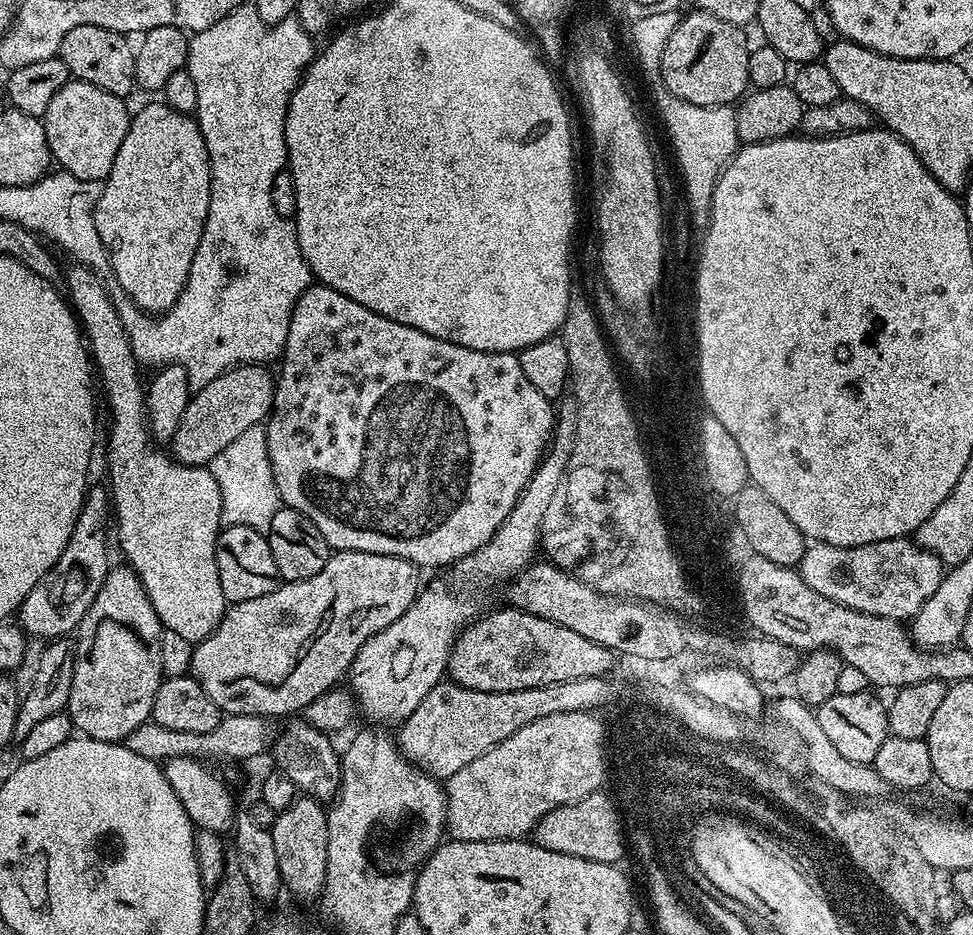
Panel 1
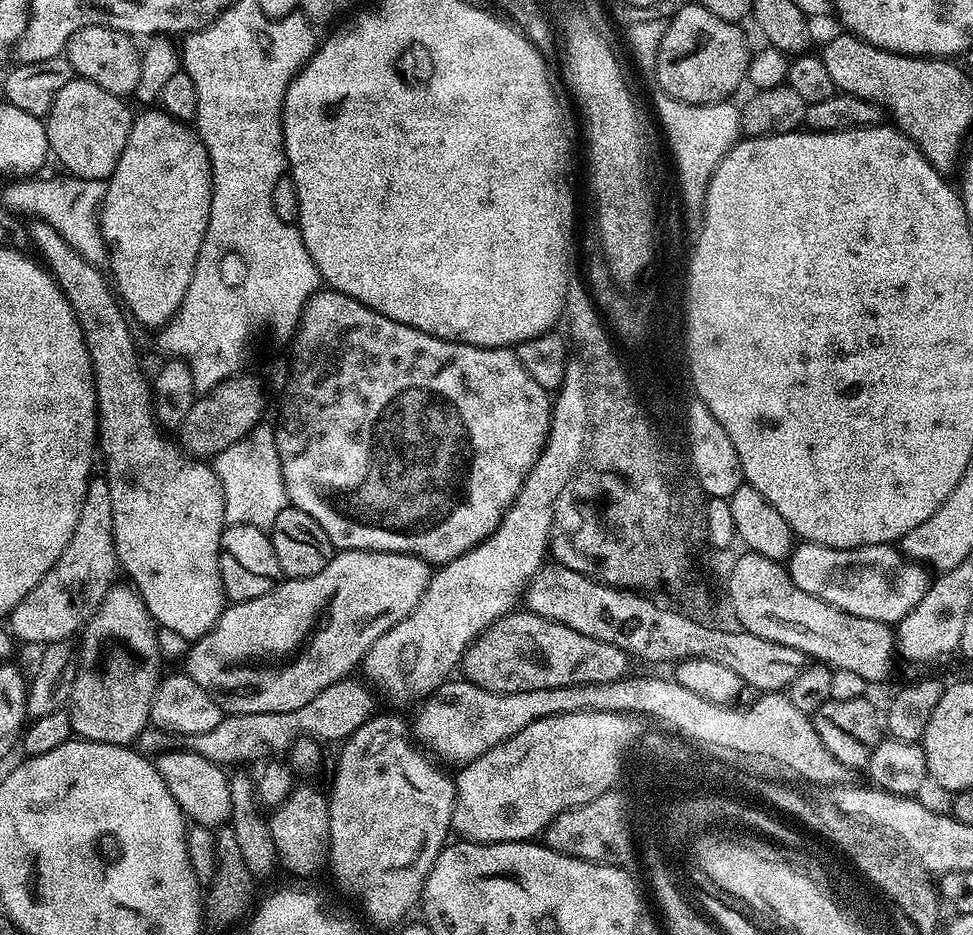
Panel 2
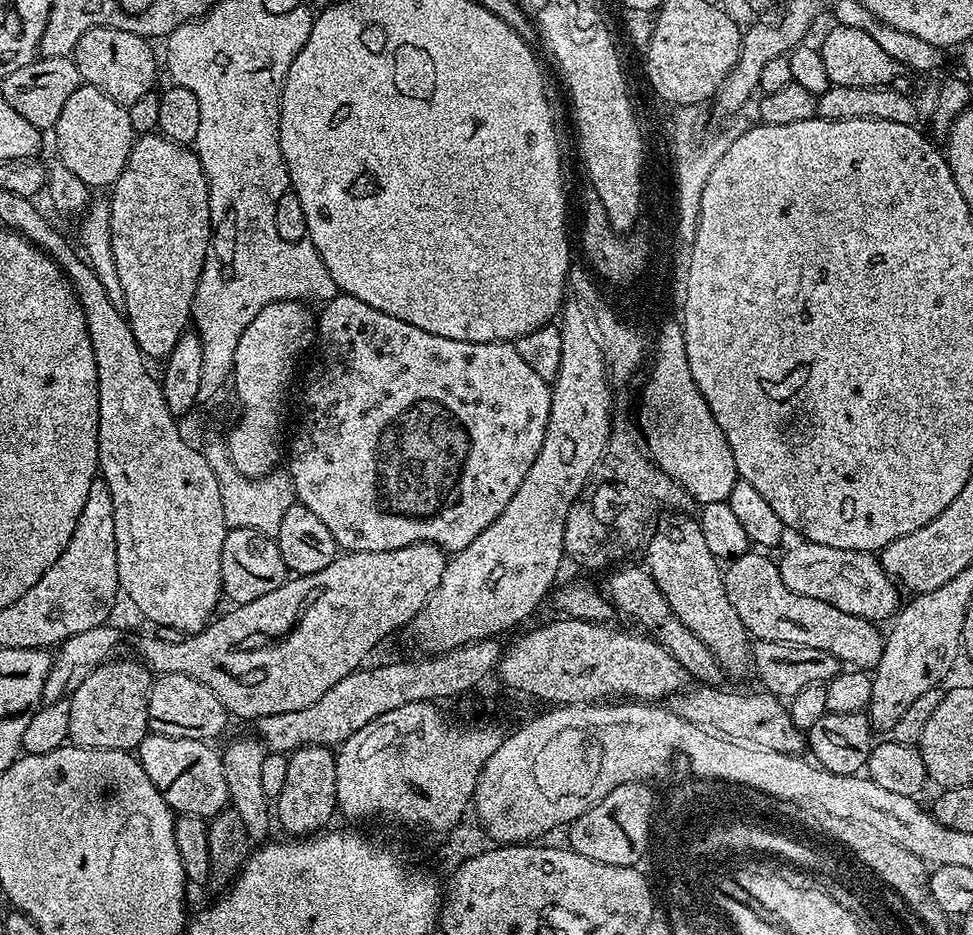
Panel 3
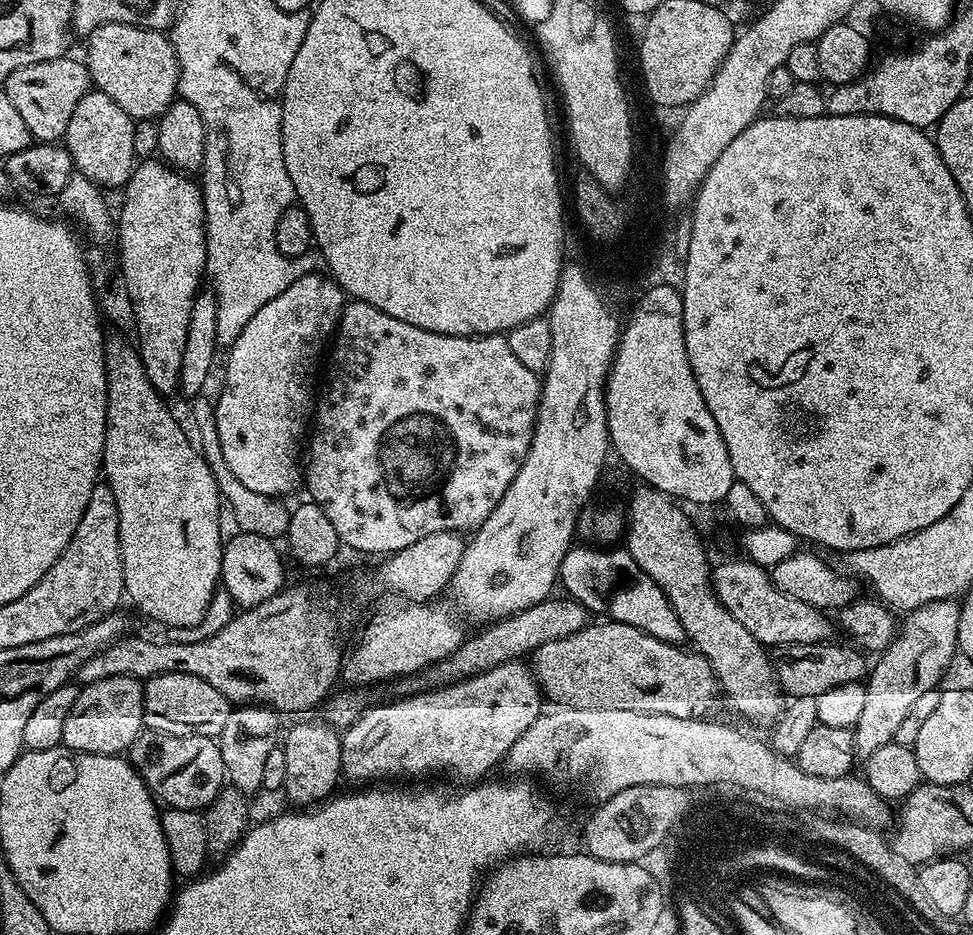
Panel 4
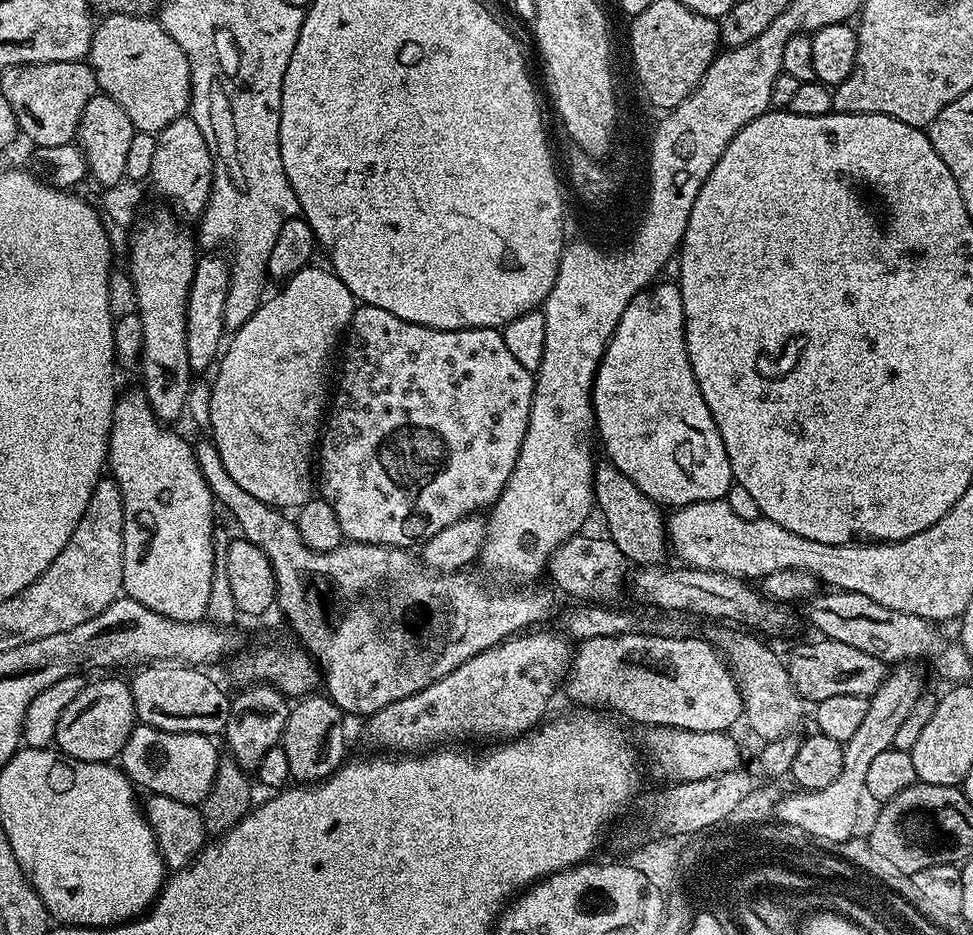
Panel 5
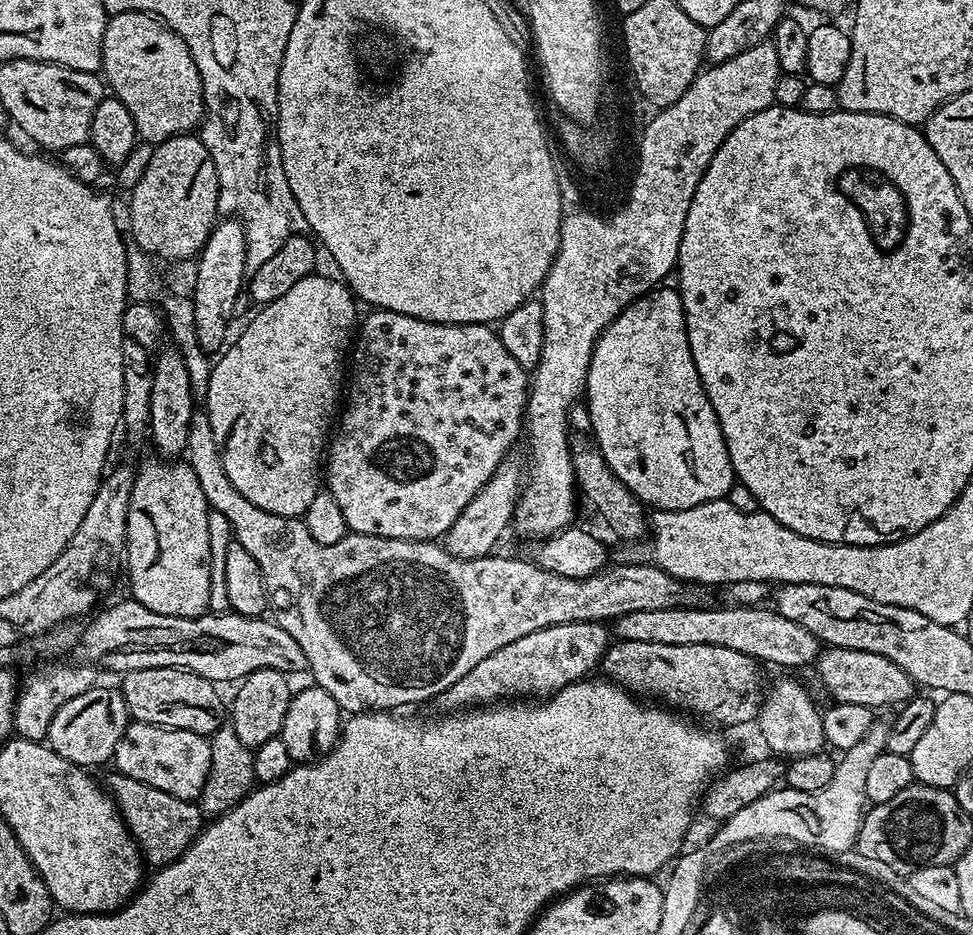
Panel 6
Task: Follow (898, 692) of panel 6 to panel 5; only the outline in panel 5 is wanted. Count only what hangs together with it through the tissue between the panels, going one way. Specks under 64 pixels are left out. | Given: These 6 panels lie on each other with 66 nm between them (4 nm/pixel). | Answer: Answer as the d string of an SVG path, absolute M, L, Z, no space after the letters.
M816 638L813 644L804 644L792 657L787 657L790 682L806 702L819 702L826 698L835 698L837 694L856 694L872 697L882 686L886 675L883 660L874 658L874 654L865 654L846 642L834 642Z

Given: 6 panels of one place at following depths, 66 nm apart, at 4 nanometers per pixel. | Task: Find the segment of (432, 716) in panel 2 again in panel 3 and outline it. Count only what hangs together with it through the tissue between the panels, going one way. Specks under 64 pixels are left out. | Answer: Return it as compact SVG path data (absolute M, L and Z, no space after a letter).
M696 686L693 692L681 691L671 697L670 707L682 719L707 728L727 739L755 744L758 748L800 754L806 748L806 736L794 726L785 701L771 692L757 690L749 696L740 692L723 692L720 686Z

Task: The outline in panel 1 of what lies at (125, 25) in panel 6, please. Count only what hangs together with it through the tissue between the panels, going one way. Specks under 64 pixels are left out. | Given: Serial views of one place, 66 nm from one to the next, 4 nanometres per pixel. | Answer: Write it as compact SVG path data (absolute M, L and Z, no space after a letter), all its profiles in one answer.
M74 26L58 53L60 60L66 62L69 73L77 80L85 80L110 94L126 97L137 87L136 54L133 45L128 45L129 37L122 32L102 30L102 26Z

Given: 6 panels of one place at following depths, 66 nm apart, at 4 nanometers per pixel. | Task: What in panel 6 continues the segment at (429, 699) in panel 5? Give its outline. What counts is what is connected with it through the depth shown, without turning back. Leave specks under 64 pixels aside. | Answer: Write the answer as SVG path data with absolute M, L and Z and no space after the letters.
M595 620L586 622L566 622L558 626L546 626L542 630L534 630L534 634L526 634L510 642L510 646L502 646L502 650L494 650L490 658L482 658L470 674L458 678L454 686L450 686L442 695L442 702L448 710L467 710L473 706L487 706L509 698L547 698L562 690L576 680L583 680L589 675L592 667L599 665L608 651L610 632L603 623Z

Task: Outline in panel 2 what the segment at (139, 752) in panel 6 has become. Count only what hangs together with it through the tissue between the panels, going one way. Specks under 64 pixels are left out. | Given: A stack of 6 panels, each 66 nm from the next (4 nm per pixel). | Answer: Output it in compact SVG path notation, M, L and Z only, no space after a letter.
M164 750L155 757L154 763L158 774L162 774L162 782L166 782L166 790L170 790L174 802L178 802L180 811L192 824L215 830L229 823L232 814L229 773L221 765L187 750Z

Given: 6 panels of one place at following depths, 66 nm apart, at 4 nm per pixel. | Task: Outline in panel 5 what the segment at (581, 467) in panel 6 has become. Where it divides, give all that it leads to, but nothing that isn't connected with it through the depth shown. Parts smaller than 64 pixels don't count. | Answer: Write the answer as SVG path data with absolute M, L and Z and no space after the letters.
M611 462L597 463L592 473L592 495L598 512L604 515L604 524L608 527L607 539L622 550L625 560L636 566L661 563L670 548L668 525L665 513L657 501L651 500L626 474L622 474Z

